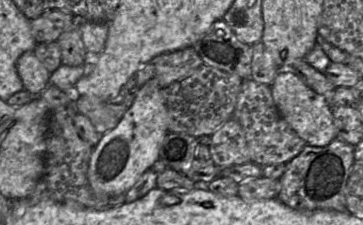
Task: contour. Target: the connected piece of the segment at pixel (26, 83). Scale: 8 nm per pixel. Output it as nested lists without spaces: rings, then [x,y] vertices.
[[[34,51],[23,53],[16,63],[17,72],[23,82],[24,89],[33,96],[49,84],[50,72],[36,57]]]

